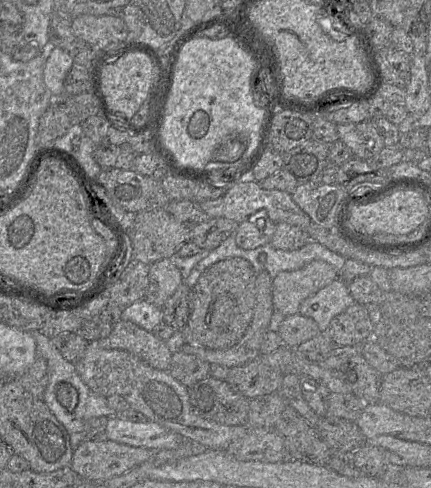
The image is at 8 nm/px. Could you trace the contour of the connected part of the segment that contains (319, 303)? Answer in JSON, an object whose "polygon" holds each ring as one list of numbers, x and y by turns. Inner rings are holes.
{"polygon":[[340,277,307,297,298,313,313,319,321,333,327,333,331,320,354,303,348,283]]}

